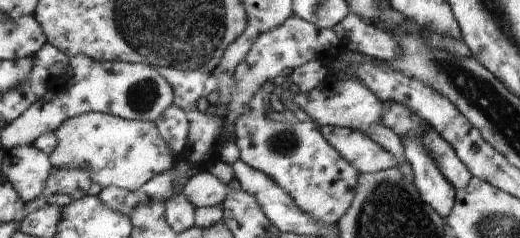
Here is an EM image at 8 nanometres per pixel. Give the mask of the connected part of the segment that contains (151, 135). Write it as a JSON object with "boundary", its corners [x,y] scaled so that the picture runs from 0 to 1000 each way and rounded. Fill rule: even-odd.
{"boundary":[[[169,471],[127,504],[108,546],[110,613],[94,655],[104,702],[163,710],[177,769],[202,798],[223,782],[242,803],[263,803],[296,739],[323,723],[340,689],[321,601],[308,576],[296,517],[244,504],[206,475]]]}

